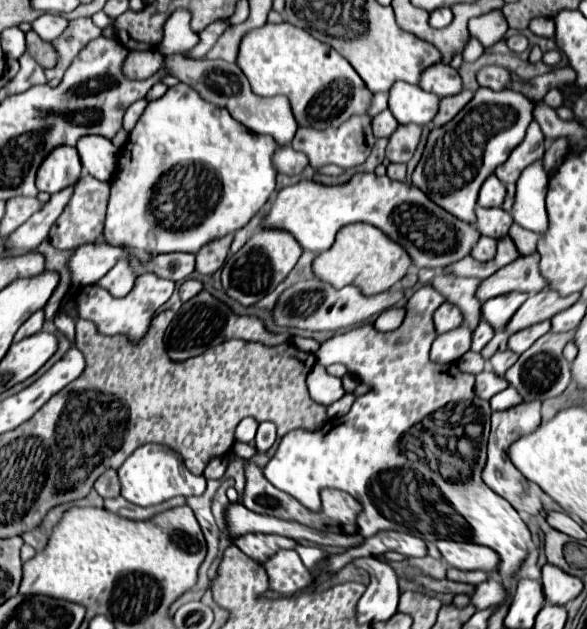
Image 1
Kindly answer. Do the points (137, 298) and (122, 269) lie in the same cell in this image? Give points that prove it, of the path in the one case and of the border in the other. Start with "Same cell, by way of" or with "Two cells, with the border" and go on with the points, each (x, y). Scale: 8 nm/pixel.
Two cells, with the border (96, 285), (107, 290), (107, 292), (111, 294), (111, 296), (120, 298), (126, 296), (132, 290), (132, 287), (134, 287), (136, 275)

